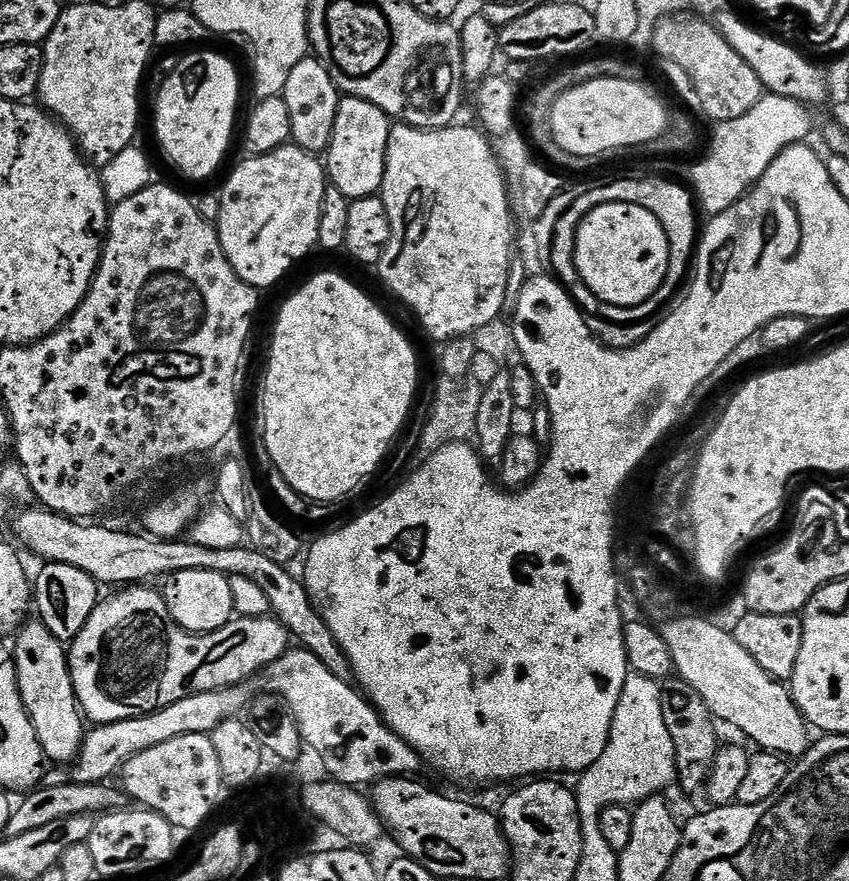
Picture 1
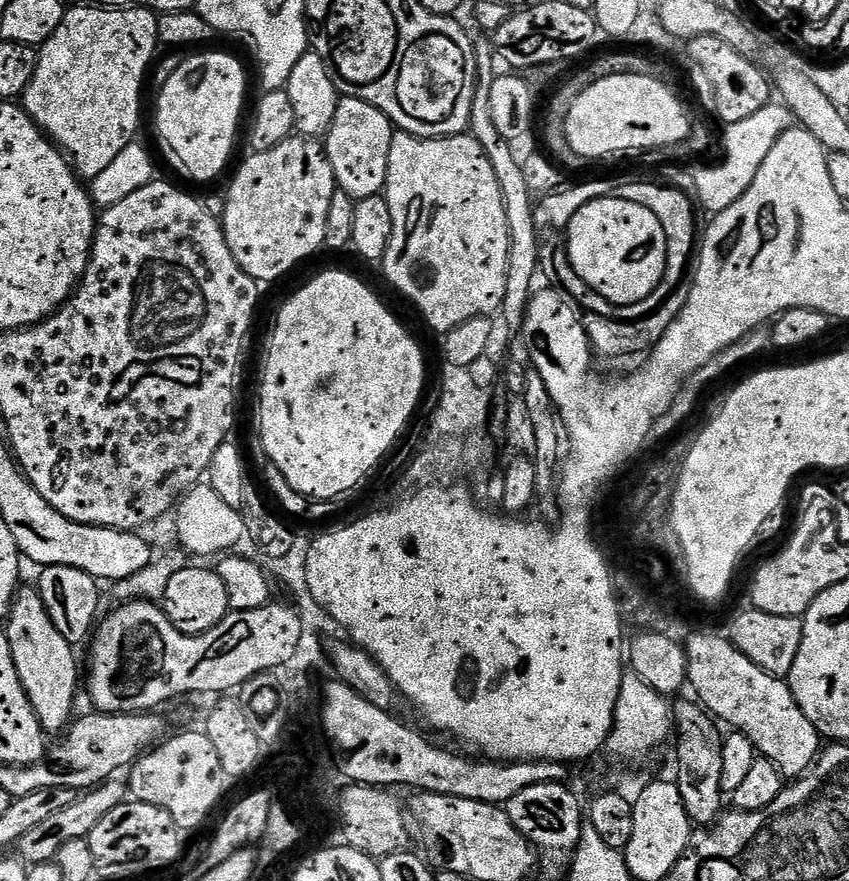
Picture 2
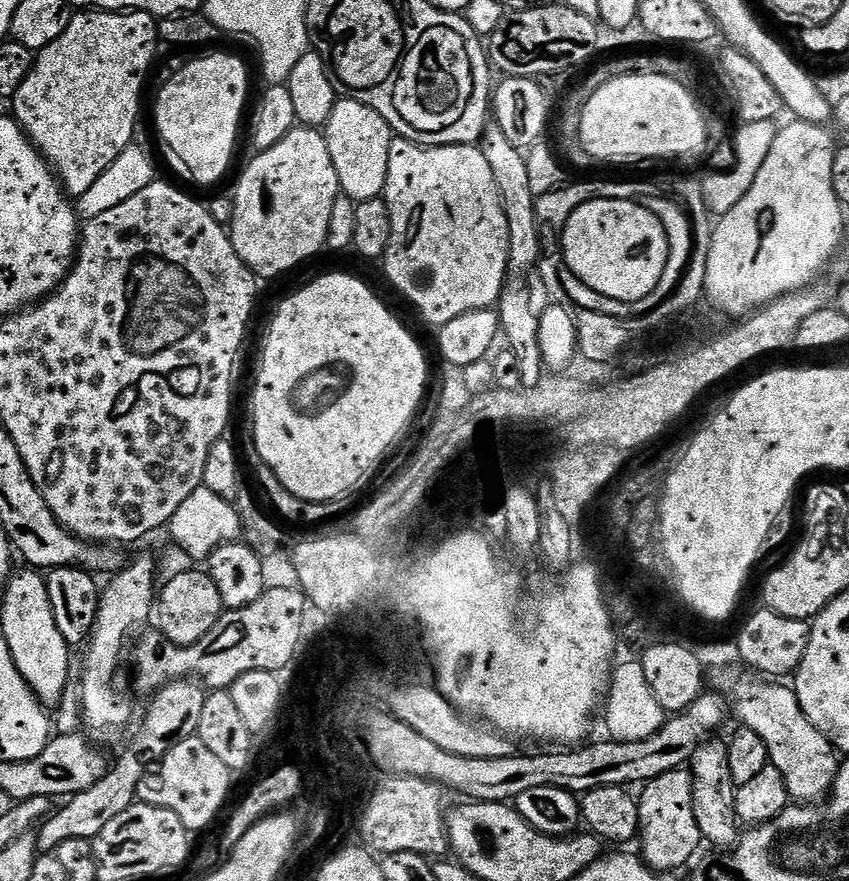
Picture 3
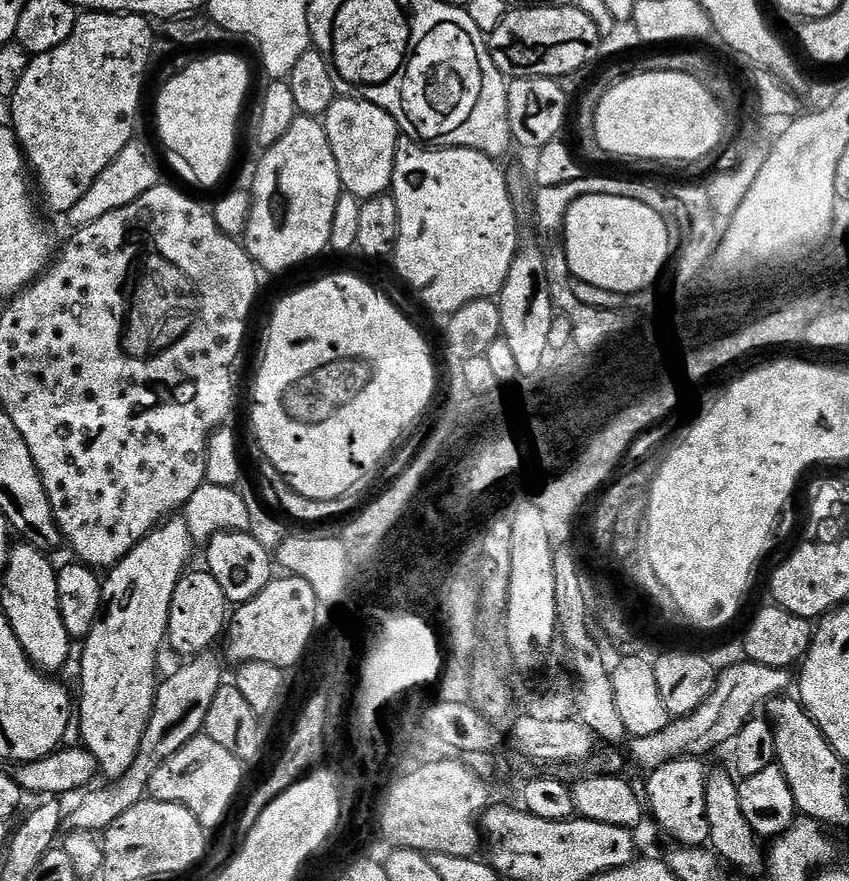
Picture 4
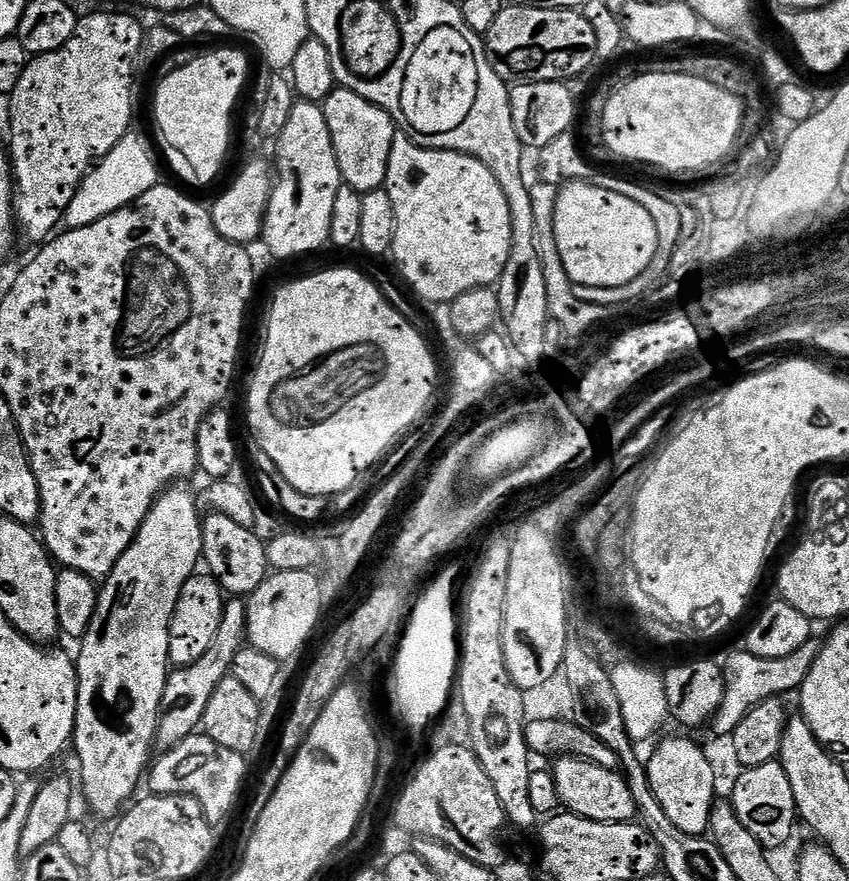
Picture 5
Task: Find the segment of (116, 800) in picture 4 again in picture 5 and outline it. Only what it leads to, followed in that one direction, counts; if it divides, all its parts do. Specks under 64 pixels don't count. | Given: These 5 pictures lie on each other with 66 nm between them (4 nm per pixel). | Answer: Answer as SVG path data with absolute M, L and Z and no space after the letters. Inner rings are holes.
M240 598L229 599L222 610L222 626L218 626L218 634L214 634L214 642L210 642L210 650L206 650L206 654L202 654L198 662L186 668L176 668L169 675L160 703L162 709L160 721L156 727L154 748L157 753L169 752L203 725L206 705L214 694L214 686L218 686L218 682L222 682L230 675L237 652L245 647L247 618L247 603Z

